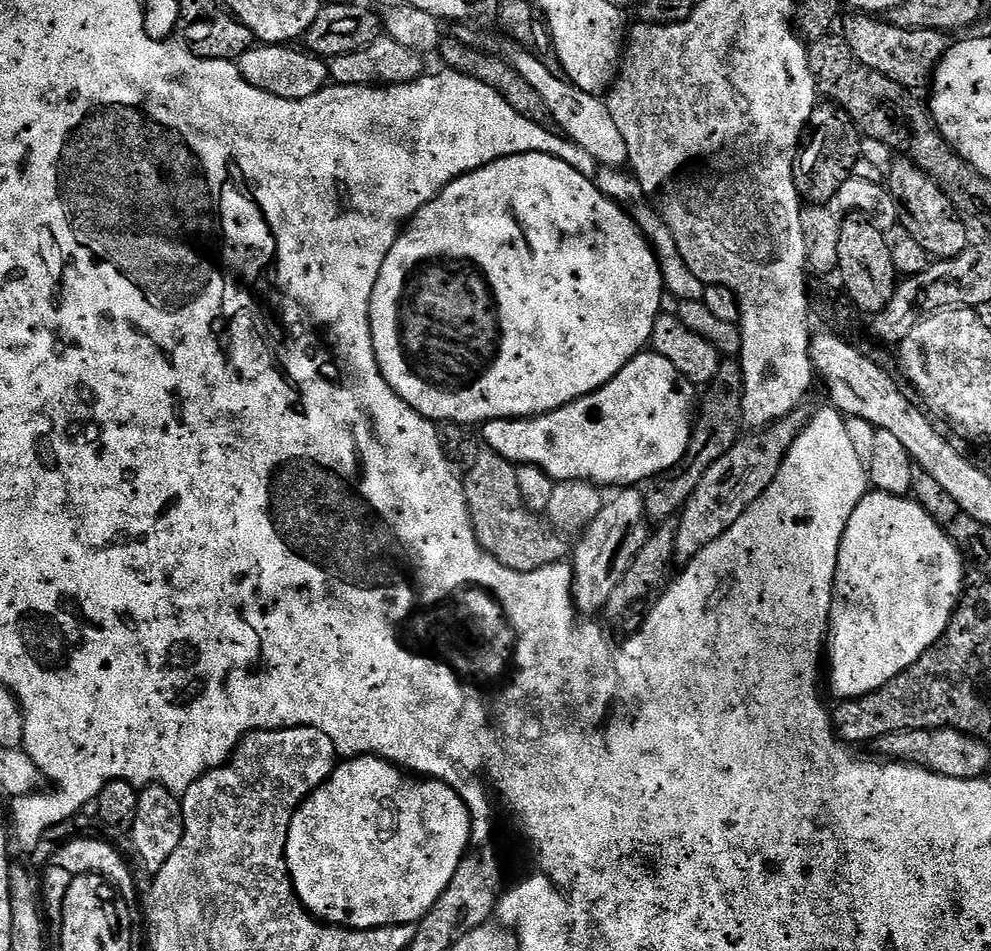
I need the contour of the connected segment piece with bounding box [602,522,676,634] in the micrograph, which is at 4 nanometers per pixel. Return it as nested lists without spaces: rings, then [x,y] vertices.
[[[664,522],[653,527],[642,550],[638,550],[634,562],[630,562],[630,570],[626,570],[626,574],[622,574],[622,582],[614,586],[602,616],[603,619],[608,619],[618,631],[624,632],[620,634],[631,634],[639,630],[644,624],[644,617],[656,603],[658,594],[668,587],[674,572],[675,534],[676,524],[672,522]]]

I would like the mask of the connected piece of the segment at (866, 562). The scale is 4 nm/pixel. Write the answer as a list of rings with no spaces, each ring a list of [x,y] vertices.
[[[869,491],[868,495],[862,498],[862,502],[858,502],[854,514],[850,514],[850,522],[846,526],[838,550],[836,581],[832,587],[832,609],[828,615],[828,635],[826,637],[826,684],[827,687],[828,684],[832,687],[832,692],[836,695],[835,699],[837,701],[858,700],[862,696],[871,696],[873,692],[886,686],[886,682],[890,682],[895,676],[902,674],[902,670],[906,670],[911,664],[918,662],[918,658],[922,658],[922,654],[926,654],[926,650],[930,646],[934,646],[934,642],[938,642],[938,638],[942,638],[946,626],[952,621],[952,613],[956,611],[956,605],[960,603],[960,597],[965,588],[966,561],[960,555],[960,549],[944,533],[942,526],[938,526],[938,522],[934,522],[934,518],[930,518],[930,514],[926,514],[924,507],[908,496],[891,496],[885,492]]]

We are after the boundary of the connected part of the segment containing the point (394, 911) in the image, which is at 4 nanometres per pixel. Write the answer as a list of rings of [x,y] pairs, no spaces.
[[[353,756],[337,763],[326,782],[322,782],[300,803],[294,814],[288,831],[286,842],[286,859],[288,873],[296,891],[300,905],[316,917],[317,920],[337,928],[351,928],[357,932],[365,932],[371,928],[393,928],[396,924],[417,925],[428,911],[442,898],[442,890],[450,886],[450,878],[464,861],[472,840],[472,816],[468,812],[466,802],[448,784],[440,780],[427,778],[413,779],[405,769],[396,767],[391,760],[383,760],[380,756]]]

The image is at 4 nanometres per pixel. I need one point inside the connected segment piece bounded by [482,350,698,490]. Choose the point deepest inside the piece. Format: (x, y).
(639, 426)

